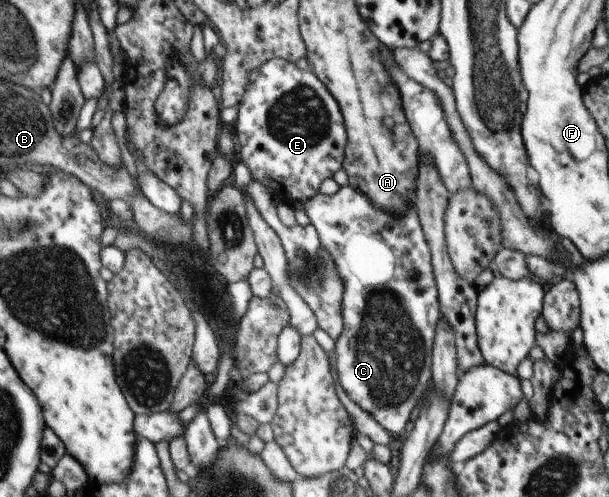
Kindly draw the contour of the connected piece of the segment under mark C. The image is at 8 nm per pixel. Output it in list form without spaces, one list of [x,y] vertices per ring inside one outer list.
[[[348,185],[340,186],[337,193],[331,196],[318,192],[301,202],[300,207],[316,228],[322,247],[331,253],[344,282],[344,329],[335,343],[338,380],[359,408],[370,414],[394,438],[400,439],[407,422],[413,419],[411,413],[415,412],[417,404],[431,386],[431,353],[436,324],[441,315],[431,253],[414,200],[410,200],[402,217],[396,217],[373,206],[367,196]]]

